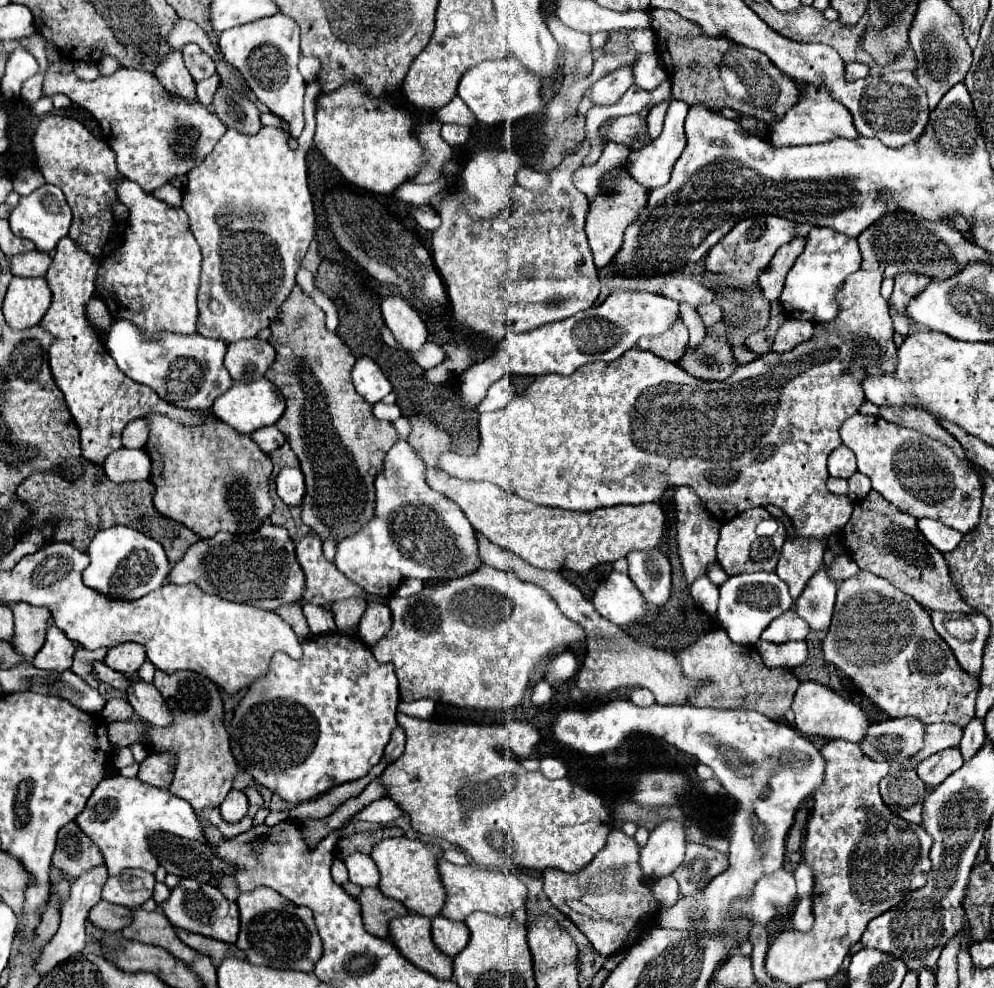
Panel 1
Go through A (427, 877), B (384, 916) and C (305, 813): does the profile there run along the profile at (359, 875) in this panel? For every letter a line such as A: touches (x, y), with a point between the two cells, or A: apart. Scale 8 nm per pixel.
A: touches (376, 867)
B: touches (370, 885)
C: apart

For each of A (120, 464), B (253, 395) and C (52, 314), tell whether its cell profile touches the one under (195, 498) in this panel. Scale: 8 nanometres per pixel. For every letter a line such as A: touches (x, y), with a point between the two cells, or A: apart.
A: touches (150, 461)
B: touches (228, 425)
C: touches (154, 411)

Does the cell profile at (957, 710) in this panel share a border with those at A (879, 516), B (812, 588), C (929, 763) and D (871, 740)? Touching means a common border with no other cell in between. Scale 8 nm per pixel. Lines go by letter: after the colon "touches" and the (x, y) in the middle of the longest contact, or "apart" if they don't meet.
A: touches (896, 587)
B: touches (833, 607)
C: apart
D: touches (907, 716)

